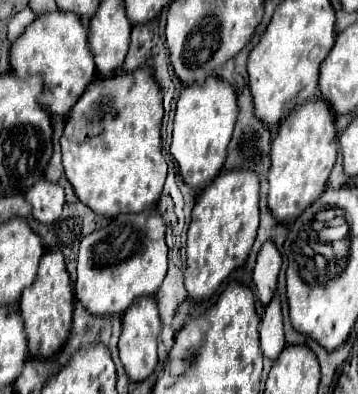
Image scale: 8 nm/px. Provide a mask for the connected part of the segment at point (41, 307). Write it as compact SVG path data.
M47 249L39 263L39 273L35 281L23 291L19 301L19 311L25 321L25 333L29 339L29 353L33 357L49 357L55 353L71 333L71 317L73 317L73 289L71 279L65 269L63 255L55 249Z

